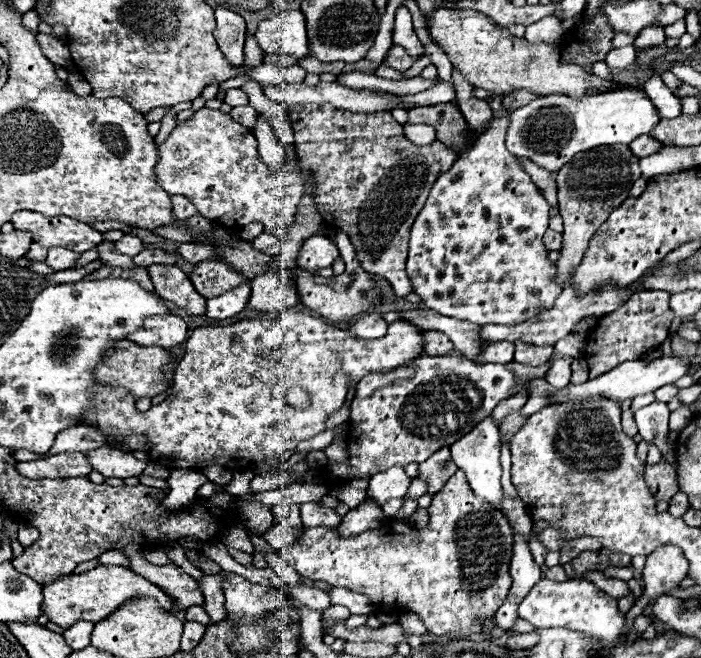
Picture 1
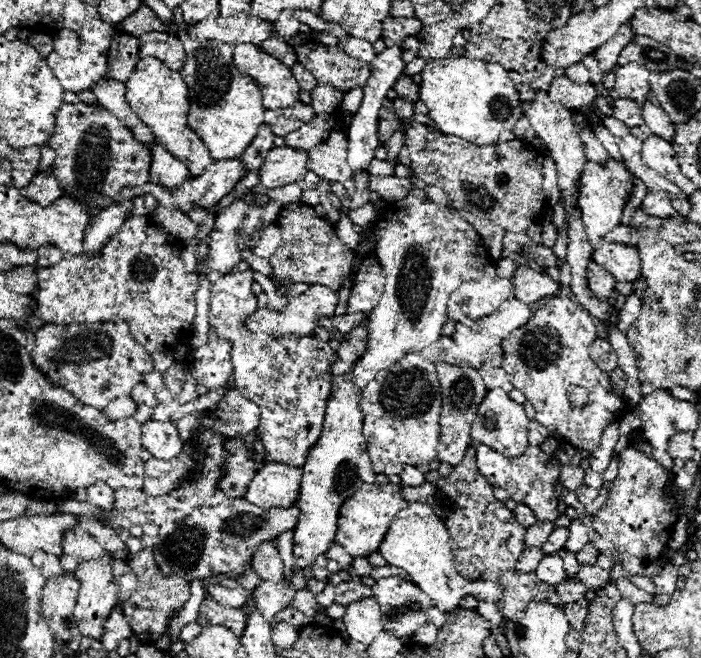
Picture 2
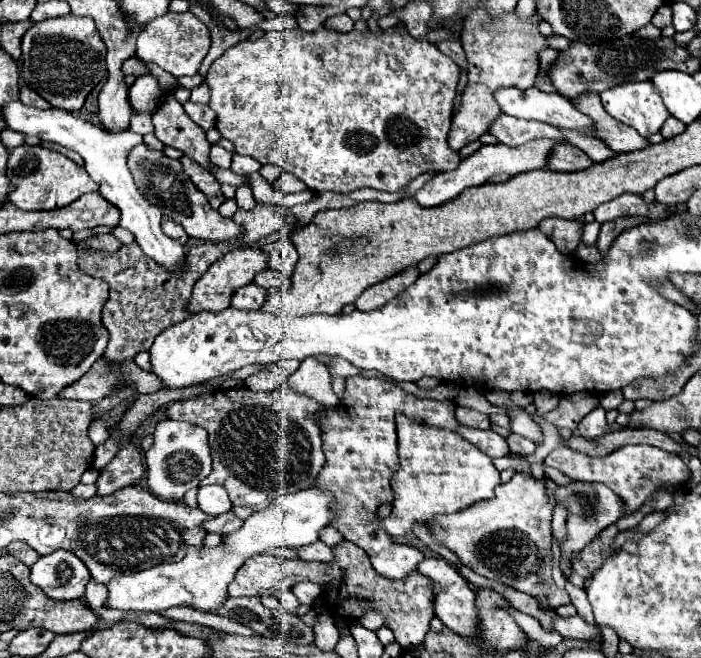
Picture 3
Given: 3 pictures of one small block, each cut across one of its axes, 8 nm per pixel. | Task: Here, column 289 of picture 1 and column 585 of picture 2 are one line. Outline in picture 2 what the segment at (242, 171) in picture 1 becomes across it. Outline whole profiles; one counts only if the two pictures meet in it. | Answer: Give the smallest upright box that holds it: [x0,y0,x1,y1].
[578,158,634,242]

